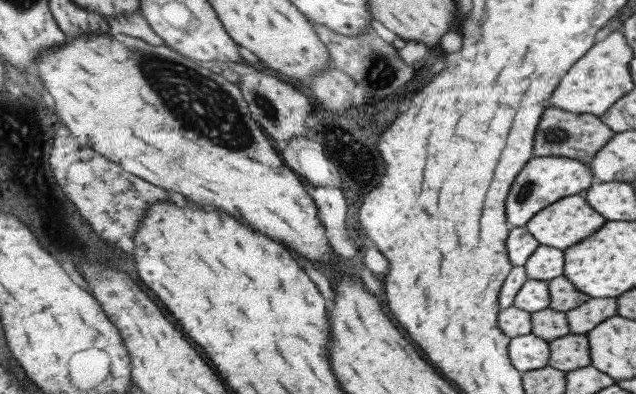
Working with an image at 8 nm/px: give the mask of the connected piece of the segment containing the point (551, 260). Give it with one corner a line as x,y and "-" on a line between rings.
537,245
524,264
527,279
548,281
563,274
563,251
552,246

